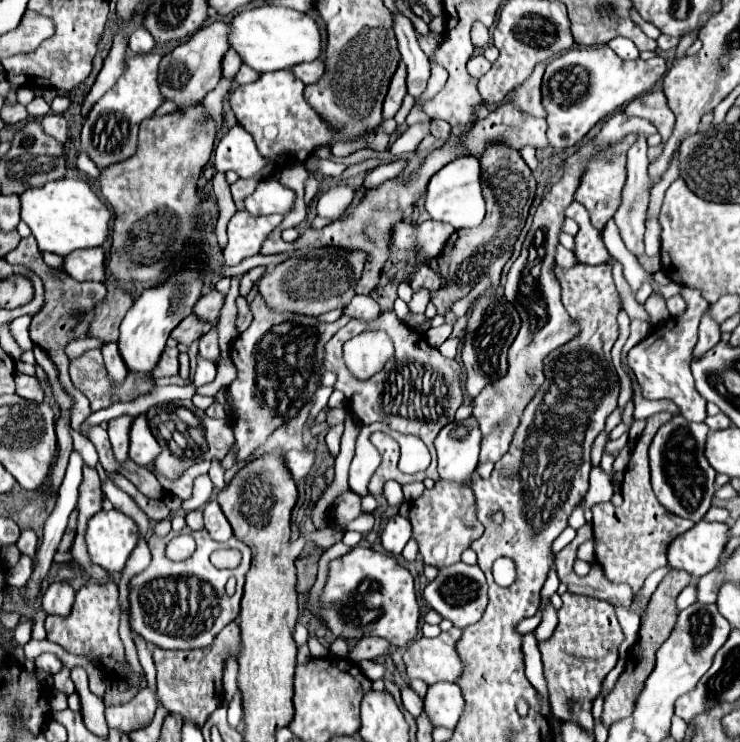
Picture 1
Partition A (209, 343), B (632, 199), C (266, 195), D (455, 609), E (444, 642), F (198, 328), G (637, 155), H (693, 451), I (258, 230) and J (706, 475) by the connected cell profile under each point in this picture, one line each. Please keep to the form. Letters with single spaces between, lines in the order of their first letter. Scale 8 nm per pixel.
A
B G
C
D
E
F
H J
I

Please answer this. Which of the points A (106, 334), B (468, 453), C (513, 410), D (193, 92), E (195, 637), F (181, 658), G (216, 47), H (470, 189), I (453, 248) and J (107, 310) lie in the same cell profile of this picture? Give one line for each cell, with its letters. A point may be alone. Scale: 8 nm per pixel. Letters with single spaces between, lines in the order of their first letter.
A J
B
C
D G
E
F
H
I

